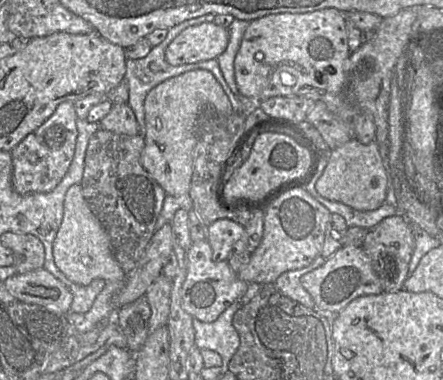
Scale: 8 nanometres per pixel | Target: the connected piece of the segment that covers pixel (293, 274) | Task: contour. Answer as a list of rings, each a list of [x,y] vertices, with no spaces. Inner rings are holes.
[[[319,255],[310,265],[304,268],[284,272],[274,282],[274,285],[284,296],[302,304],[309,309],[315,309],[314,300],[301,285],[300,278],[301,276],[322,266],[325,261],[326,258]]]

